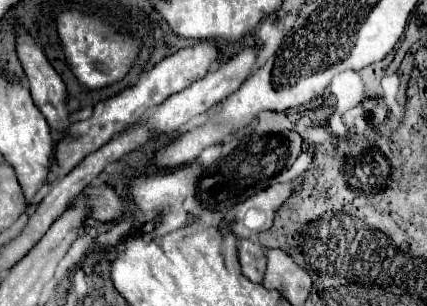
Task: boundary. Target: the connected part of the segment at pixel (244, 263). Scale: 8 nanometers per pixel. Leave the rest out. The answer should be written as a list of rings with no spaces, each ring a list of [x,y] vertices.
[[[243,239],[239,243],[239,263],[243,269],[243,275],[253,283],[263,283],[267,257],[265,249],[261,249],[259,243],[253,243],[249,239]]]

